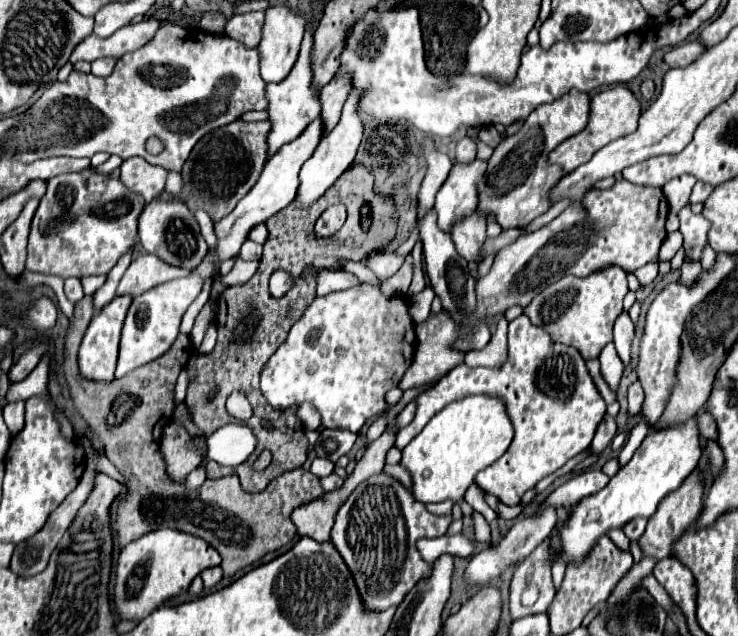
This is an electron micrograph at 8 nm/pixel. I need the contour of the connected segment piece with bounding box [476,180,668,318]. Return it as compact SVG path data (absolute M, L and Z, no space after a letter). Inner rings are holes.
M616 180L616 184L608 190L586 192L582 202L568 206L548 226L540 228L538 232L522 236L520 240L510 244L508 250L500 250L500 254L494 260L492 270L484 278L480 278L476 284L476 296L478 296L476 316L490 318L496 314L504 314L504 310L508 310L510 306L526 308L538 292L542 292L546 286L558 282L560 278L568 274L584 278L596 272L598 268L606 266L608 262L620 268L642 268L648 262L656 262L662 240L666 238L666 228L664 228L666 218L668 218L668 202L662 188L640 186L628 180Z

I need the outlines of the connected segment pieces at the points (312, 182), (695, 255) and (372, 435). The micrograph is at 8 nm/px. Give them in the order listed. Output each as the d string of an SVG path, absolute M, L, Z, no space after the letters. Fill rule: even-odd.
M352 90L352 94L348 96L344 110L342 110L342 118L338 122L338 126L334 126L328 136L322 138L322 142L318 144L318 148L314 150L314 154L304 162L302 170L300 170L300 188L298 188L298 200L304 204L312 204L316 202L338 178L344 170L348 170L348 164L352 164L358 146L362 142L362 134L364 134L364 124L362 118L358 114L358 104L360 104L360 90Z
M684 206L678 214L680 232L684 236L684 260L702 260L702 250L706 246L706 234L710 230L710 222L702 214L692 214L690 206Z
M376 418L376 420L370 424L368 432L366 432L368 442L370 442L370 440L376 440L376 438L386 430L386 424L388 424L388 420L386 420L386 418Z

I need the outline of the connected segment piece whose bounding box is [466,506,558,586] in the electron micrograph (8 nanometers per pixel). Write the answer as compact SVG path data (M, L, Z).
M548 506L546 510L542 510L540 514L536 514L536 516L530 516L530 518L526 518L526 520L516 522L516 524L512 526L512 530L500 540L500 544L492 544L492 546L488 546L484 552L472 556L472 560L470 560L470 564L468 564L468 570L466 570L466 580L468 580L468 584L470 584L470 586L488 584L490 580L498 578L500 572L502 572L506 566L524 560L548 534L552 534L556 522L558 522L556 508L550 508L550 506Z

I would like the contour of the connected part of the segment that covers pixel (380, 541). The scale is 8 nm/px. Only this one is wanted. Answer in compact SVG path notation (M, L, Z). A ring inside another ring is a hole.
M378 474L364 480L346 498L336 514L330 542L352 572L364 608L382 612L398 606L420 580L430 578L432 564L422 560L416 542L420 538L444 536L450 524L452 516L430 514L398 480L388 474Z

